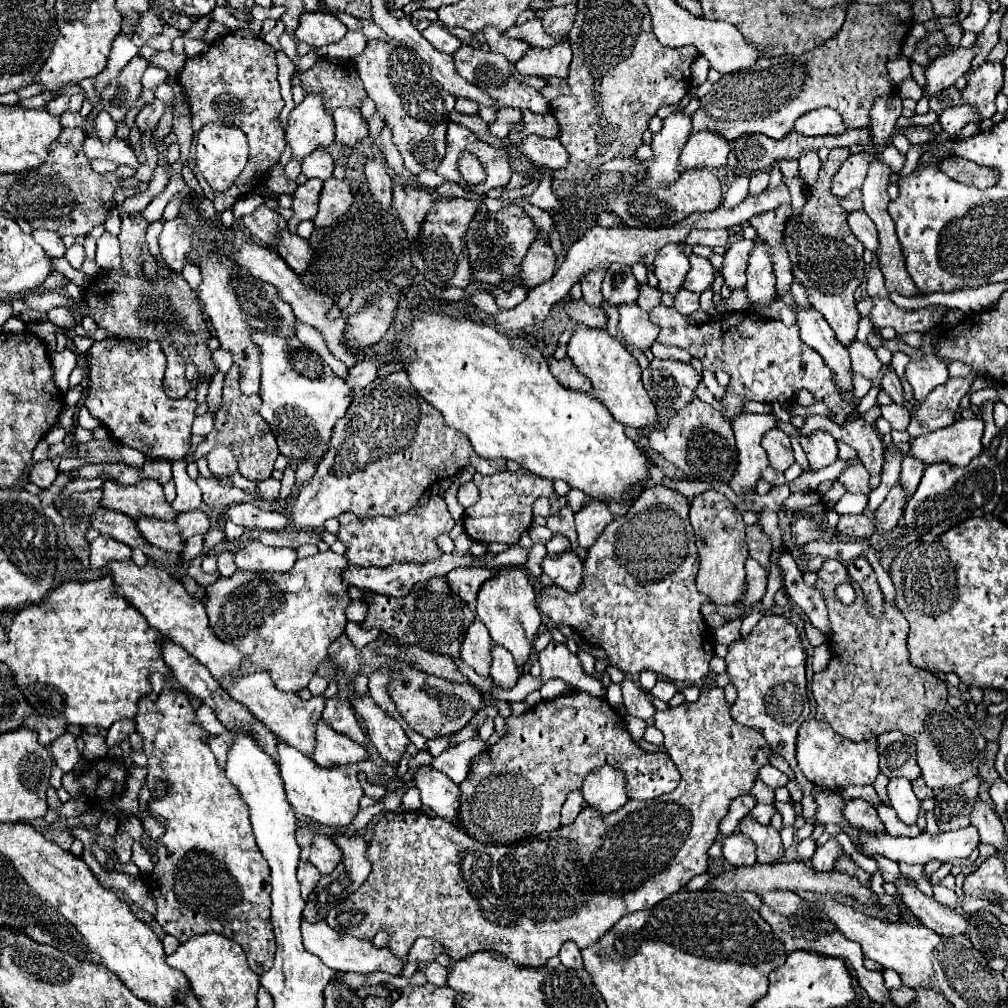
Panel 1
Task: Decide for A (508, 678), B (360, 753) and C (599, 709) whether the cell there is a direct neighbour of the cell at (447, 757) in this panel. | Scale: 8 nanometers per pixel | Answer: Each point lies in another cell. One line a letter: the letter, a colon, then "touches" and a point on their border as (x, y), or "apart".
A: apart
B: apart
C: touches (470, 764)

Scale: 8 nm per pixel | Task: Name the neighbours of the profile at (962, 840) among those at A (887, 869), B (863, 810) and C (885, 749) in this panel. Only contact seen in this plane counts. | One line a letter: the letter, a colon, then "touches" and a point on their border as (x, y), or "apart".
A: touches (887, 858)
B: touches (866, 828)
C: apart

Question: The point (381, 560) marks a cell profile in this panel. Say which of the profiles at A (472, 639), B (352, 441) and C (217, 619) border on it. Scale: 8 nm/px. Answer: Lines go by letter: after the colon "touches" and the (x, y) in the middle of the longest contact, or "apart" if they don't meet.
A: apart
B: touches (372, 517)
C: touches (347, 558)

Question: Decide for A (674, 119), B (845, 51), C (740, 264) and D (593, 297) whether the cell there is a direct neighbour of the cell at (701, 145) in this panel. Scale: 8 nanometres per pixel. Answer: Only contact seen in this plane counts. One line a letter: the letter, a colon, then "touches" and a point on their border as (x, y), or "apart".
A: touches (680, 153)
B: touches (715, 130)
C: apart
D: apart

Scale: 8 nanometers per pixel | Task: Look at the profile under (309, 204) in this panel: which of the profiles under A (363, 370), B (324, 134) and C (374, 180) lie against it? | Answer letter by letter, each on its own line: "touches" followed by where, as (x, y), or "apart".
A: apart
B: apart
C: apart

